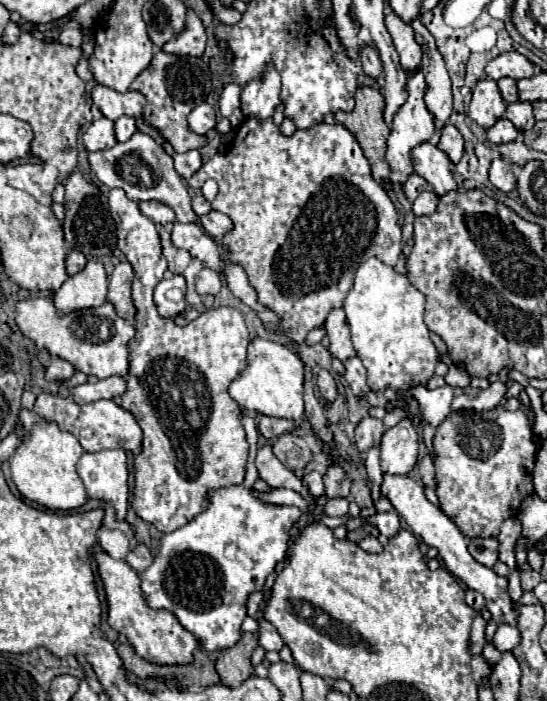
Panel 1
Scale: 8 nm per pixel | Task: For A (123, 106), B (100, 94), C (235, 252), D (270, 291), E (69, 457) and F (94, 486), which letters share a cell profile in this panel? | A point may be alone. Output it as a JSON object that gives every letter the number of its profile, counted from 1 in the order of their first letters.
{"A":1,"B":1,"C":2,"D":2,"E":3,"F":4}

